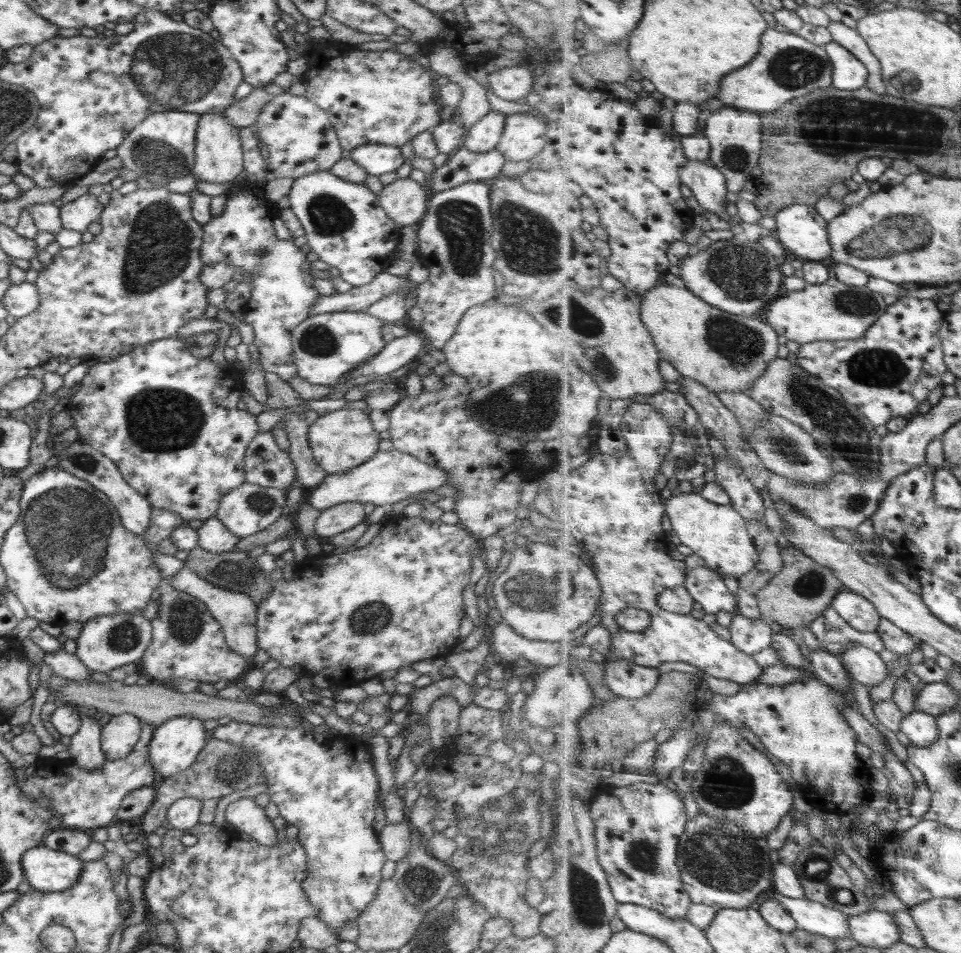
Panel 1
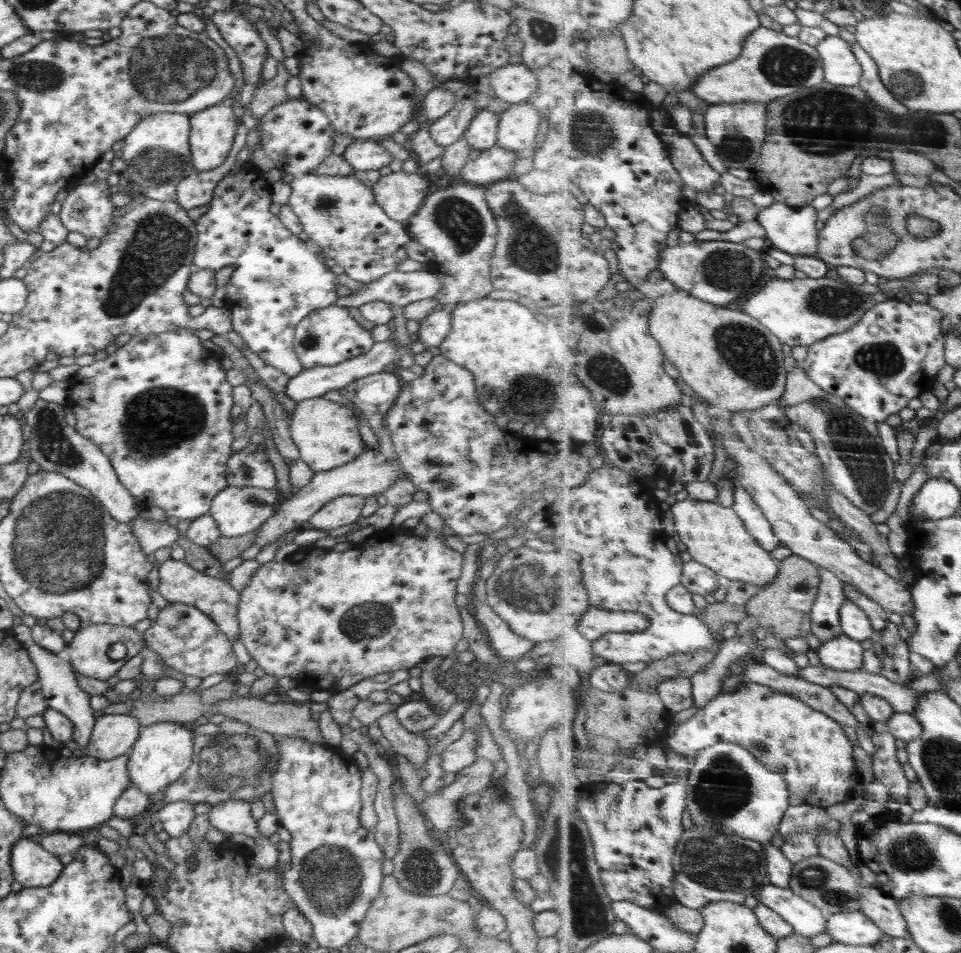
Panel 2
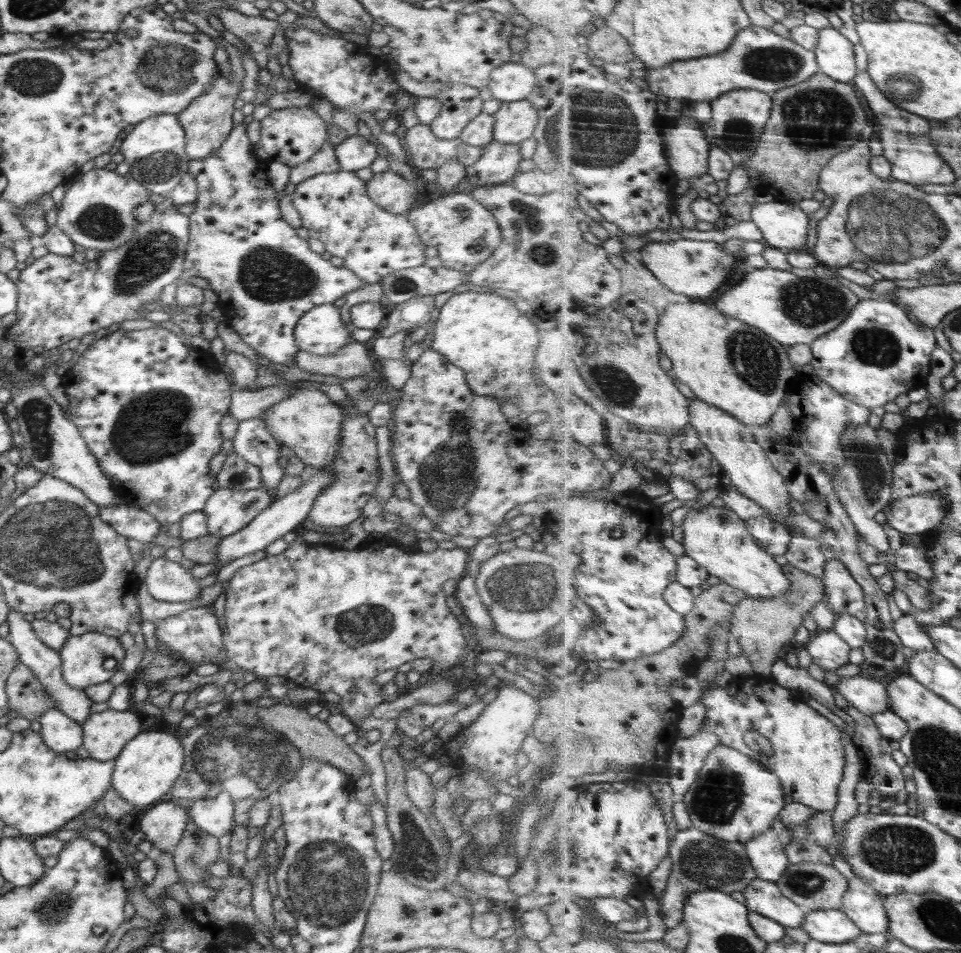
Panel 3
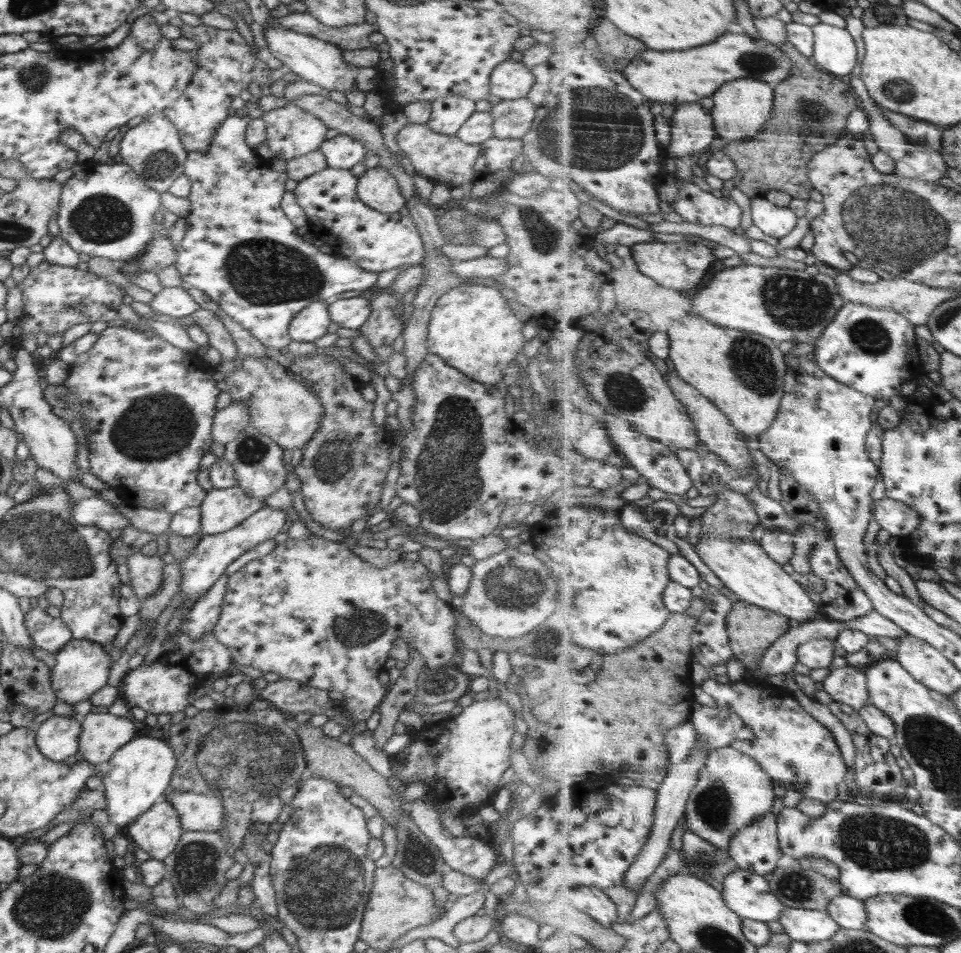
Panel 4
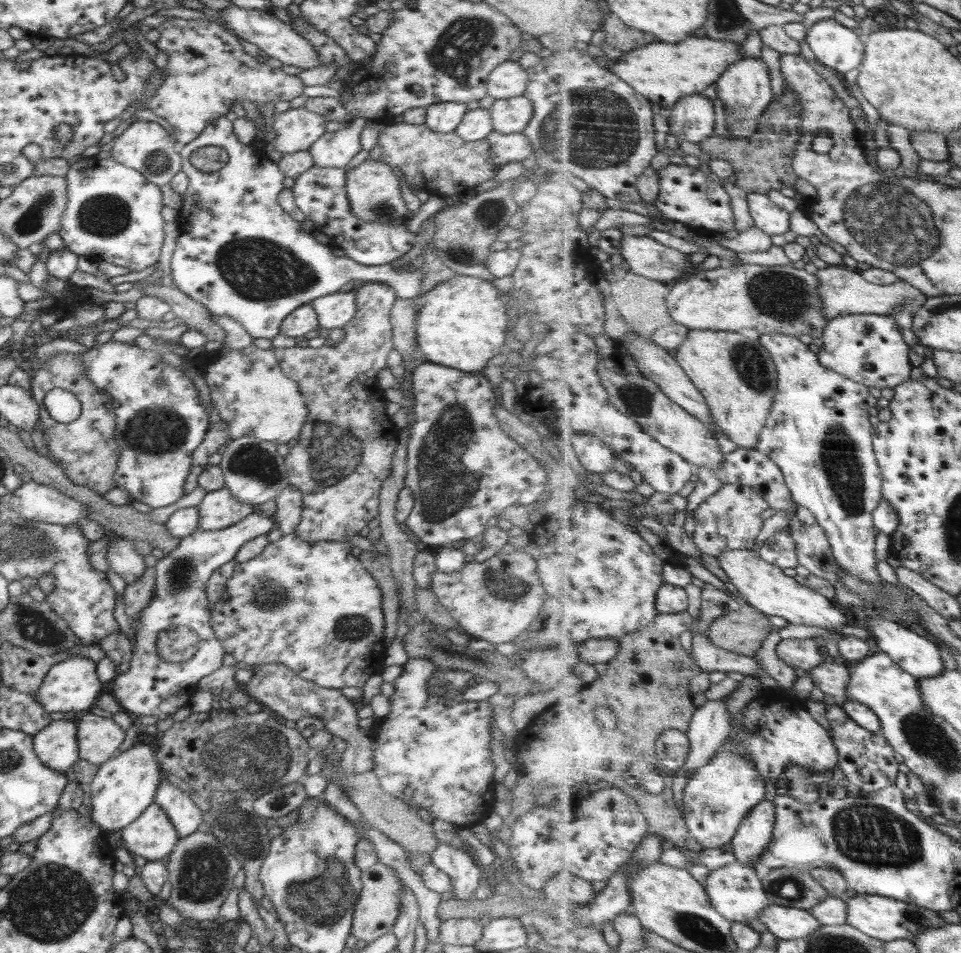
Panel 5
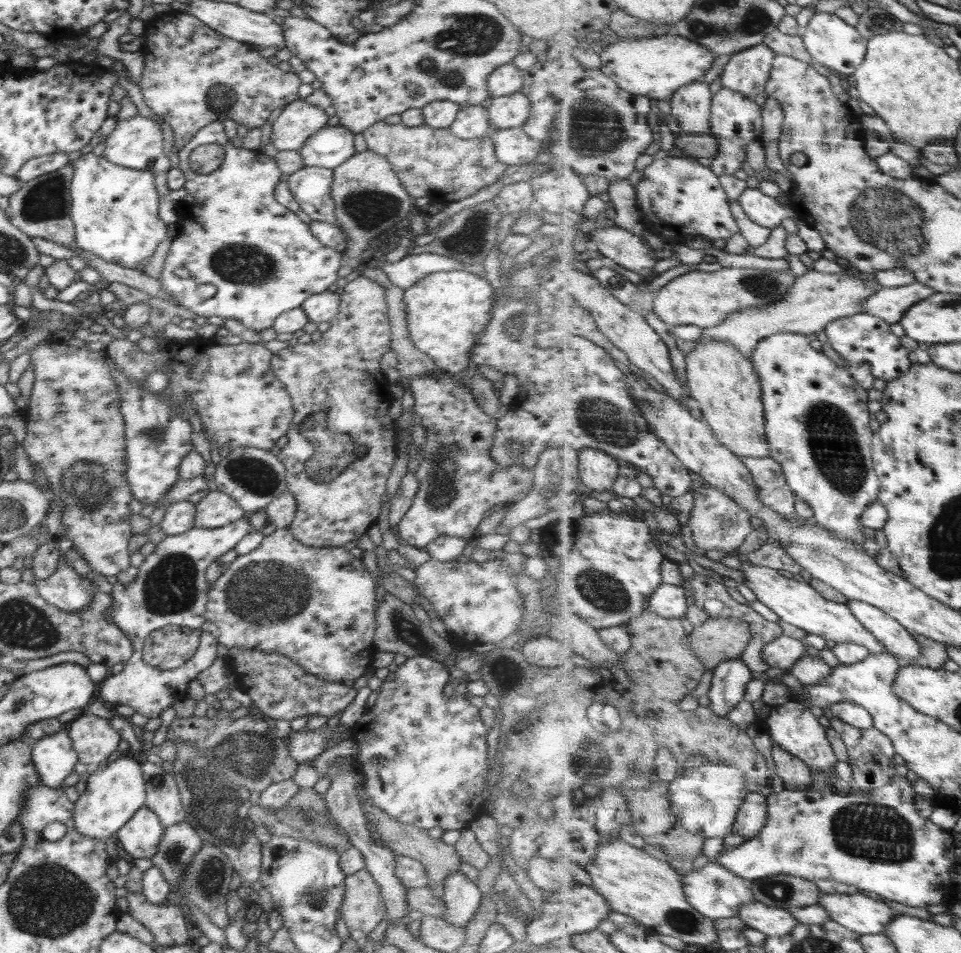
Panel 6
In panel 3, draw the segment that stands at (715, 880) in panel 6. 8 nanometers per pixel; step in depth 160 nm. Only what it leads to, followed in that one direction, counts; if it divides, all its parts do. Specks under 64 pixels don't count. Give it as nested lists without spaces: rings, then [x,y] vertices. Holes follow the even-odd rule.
[[[756,878],[743,895],[751,912],[760,912],[785,926],[801,928],[807,919],[808,912],[791,898],[784,896],[776,882]]]

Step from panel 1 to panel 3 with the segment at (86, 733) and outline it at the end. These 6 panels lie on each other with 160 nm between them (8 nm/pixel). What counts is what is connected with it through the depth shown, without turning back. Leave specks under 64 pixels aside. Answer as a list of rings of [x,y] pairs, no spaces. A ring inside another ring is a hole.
[[[9,608],[7,622],[2,630],[5,639],[12,643],[13,648],[18,652],[19,662],[25,664],[44,685],[44,688],[55,702],[55,708],[83,725],[90,714],[90,706],[92,706],[93,700],[83,690],[70,686],[62,678],[62,659],[59,651],[52,650],[49,646],[46,646],[35,635],[31,622],[26,621],[23,613],[14,608]]]

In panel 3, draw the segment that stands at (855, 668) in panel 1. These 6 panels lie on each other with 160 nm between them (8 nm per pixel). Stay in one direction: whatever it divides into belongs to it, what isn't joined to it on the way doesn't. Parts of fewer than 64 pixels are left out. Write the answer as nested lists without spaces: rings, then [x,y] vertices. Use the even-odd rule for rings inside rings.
[[[835,629],[822,631],[805,646],[806,652],[809,652],[813,662],[830,672],[840,666],[850,664],[852,648],[853,645],[844,640]]]

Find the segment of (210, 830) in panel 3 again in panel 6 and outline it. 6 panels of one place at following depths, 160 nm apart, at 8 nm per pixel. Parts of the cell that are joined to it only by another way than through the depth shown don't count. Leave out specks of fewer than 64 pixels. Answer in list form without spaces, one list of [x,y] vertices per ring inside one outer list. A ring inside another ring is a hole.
[[[144,760],[141,764],[146,787],[145,806],[156,812],[162,827],[174,826],[186,820],[180,793],[174,777],[158,764]]]

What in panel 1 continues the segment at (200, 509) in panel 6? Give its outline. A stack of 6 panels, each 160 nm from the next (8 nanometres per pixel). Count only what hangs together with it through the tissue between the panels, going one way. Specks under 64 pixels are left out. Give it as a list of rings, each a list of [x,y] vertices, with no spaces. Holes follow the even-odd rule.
[[[244,482],[238,488],[222,496],[215,516],[236,536],[250,536],[274,524],[274,521],[287,511],[286,500],[287,492],[284,490]]]

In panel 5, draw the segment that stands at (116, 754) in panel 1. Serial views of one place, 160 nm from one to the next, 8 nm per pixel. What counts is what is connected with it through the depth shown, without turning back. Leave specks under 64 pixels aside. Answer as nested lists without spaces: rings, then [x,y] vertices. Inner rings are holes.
[[[83,712],[75,719],[79,758],[100,766],[118,752],[125,732],[112,718]]]

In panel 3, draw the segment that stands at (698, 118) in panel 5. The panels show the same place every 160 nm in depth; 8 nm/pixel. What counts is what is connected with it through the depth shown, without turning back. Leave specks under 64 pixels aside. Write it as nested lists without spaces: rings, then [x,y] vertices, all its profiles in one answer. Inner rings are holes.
[[[687,110],[675,125],[664,127],[662,132],[666,132],[664,142],[669,163],[680,179],[709,174],[711,140],[704,132],[702,122],[691,117],[691,111]]]

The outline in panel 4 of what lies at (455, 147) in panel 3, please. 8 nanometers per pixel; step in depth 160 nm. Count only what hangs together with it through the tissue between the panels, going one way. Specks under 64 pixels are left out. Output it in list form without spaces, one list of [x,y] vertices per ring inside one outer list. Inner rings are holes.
[[[408,123],[395,137],[399,150],[404,152],[414,167],[415,174],[428,176],[434,182],[449,182],[456,188],[464,182],[476,180],[473,166],[476,164],[480,145],[460,140],[457,135],[438,134],[426,125]]]

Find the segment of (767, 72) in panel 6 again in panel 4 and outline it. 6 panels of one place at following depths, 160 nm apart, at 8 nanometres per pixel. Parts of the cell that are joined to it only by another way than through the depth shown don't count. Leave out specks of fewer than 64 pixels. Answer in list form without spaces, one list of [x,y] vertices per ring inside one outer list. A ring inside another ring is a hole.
[[[755,78],[738,79],[726,83],[712,98],[715,101],[712,113],[717,133],[728,144],[738,143],[753,139],[763,132],[765,124],[769,124],[776,108],[776,86]]]

